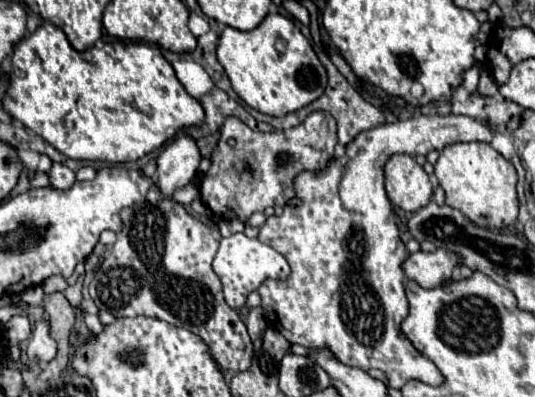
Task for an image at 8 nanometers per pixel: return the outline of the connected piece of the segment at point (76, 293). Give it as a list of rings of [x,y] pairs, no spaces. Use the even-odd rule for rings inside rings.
[[[79,277],[77,279],[77,283],[75,285],[69,285],[67,289],[65,289],[65,297],[69,299],[69,303],[73,305],[73,307],[79,307],[79,303],[81,303],[81,285],[83,285],[83,277]]]

